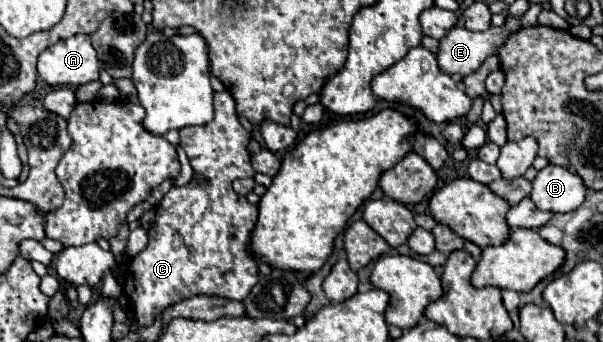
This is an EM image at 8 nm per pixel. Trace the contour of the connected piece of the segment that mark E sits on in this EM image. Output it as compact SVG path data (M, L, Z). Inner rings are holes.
M507 16L501 28L491 26L485 32L471 32L465 26L455 26L441 42L437 52L437 64L447 74L469 76L475 72L487 56L507 40L507 36L521 26L521 20Z

